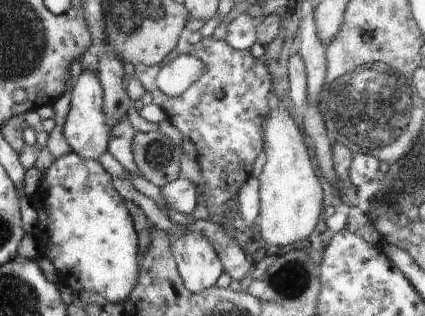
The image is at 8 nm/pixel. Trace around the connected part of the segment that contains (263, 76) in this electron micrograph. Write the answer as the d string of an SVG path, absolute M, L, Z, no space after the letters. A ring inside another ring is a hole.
M187 36L179 39L174 51L175 55L188 54L196 57L203 65L205 71L203 75L187 87L179 97L167 97L156 86L156 76L158 65L144 65L137 63L135 66L134 77L141 81L142 87L153 96L153 104L161 107L167 115L167 119L181 132L183 138L191 139L197 149L197 165L203 175L203 183L196 185L198 203L203 203L209 212L209 220L219 223L225 233L229 233L238 243L248 241L248 236L243 237L238 231L238 225L234 220L223 220L223 213L231 211L237 207L237 193L239 187L248 181L251 176L252 166L257 157L263 152L263 119L267 119L271 111L272 96L272 79L267 71L267 65L262 60L255 59L249 50L235 50L225 41L216 41L212 36L203 37L196 45L188 43ZM218 90L223 90L225 97L218 100L214 94Z

